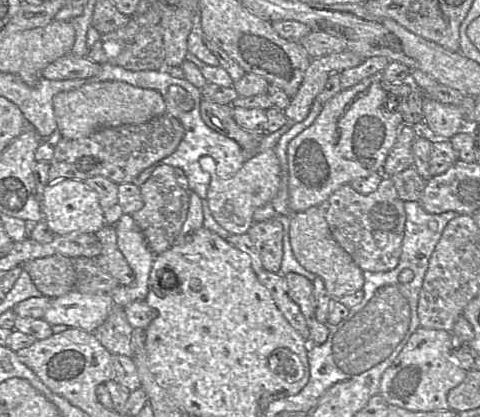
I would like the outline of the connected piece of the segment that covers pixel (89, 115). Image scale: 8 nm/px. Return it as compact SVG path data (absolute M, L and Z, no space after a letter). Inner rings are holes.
M100 81L77 89L58 92L53 97L57 129L62 138L79 139L102 127L138 125L166 113L165 101L157 90L135 87L121 81Z

